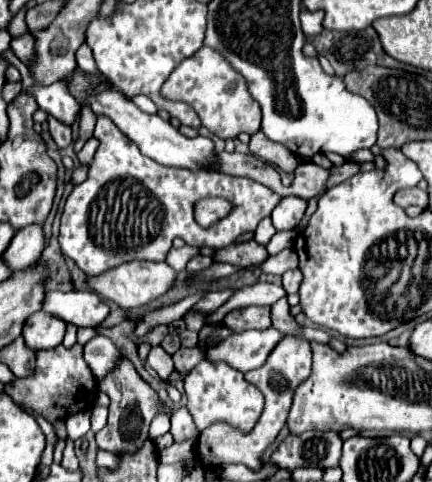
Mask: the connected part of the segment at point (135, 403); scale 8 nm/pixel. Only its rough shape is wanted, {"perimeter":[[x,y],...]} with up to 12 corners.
{"perimeter":[[124,357],[98,389],[110,417],[100,449],[136,453],[158,395]]}

